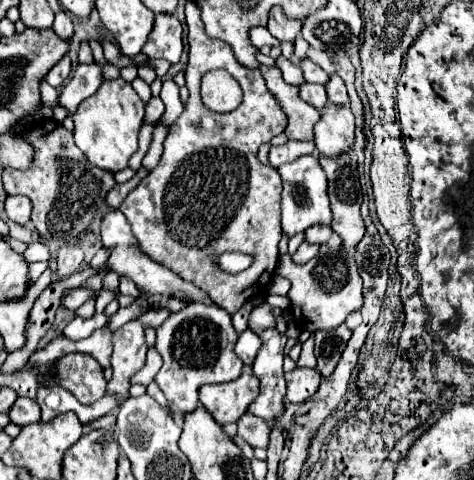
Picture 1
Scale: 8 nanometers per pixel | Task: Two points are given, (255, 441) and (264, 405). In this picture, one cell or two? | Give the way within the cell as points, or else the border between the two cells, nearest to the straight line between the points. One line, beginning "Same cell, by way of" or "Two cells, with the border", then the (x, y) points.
Two cells, with the border (247, 412), (249, 414), (255, 415), (257, 418), (263, 419), (265, 422), (270, 423), (271, 425)

